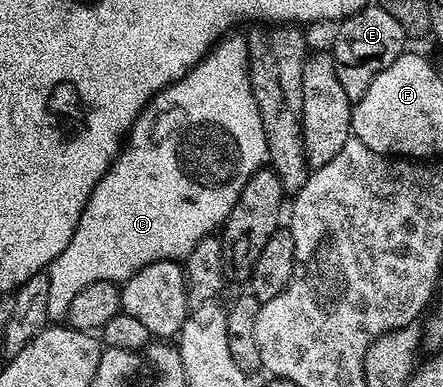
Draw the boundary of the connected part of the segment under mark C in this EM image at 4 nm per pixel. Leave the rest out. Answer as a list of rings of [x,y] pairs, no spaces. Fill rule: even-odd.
[[[231,37],[220,38],[210,52],[185,77],[154,94],[147,107],[135,118],[135,123],[132,124],[124,141],[123,149],[116,156],[112,166],[107,169],[105,176],[101,176],[97,188],[93,188],[93,192],[81,212],[77,228],[73,232],[73,240],[69,240],[65,252],[61,252],[61,256],[57,256],[57,260],[53,260],[45,271],[49,280],[48,319],[66,319],[69,304],[73,304],[73,296],[77,296],[77,292],[89,288],[89,284],[97,284],[97,280],[109,280],[122,284],[137,272],[141,272],[141,268],[145,268],[154,262],[160,262],[161,260],[173,262],[186,259],[187,254],[193,252],[193,248],[197,248],[197,244],[201,244],[201,240],[212,237],[222,227],[223,221],[226,220],[233,208],[233,204],[237,204],[237,196],[241,192],[241,188],[245,188],[245,184],[249,184],[249,176],[253,176],[258,170],[264,169],[267,162],[267,145],[265,144],[265,128],[261,128],[261,112],[257,108],[257,100],[253,100],[253,88],[249,80],[247,65],[251,59],[251,54],[247,50],[246,37]]]

